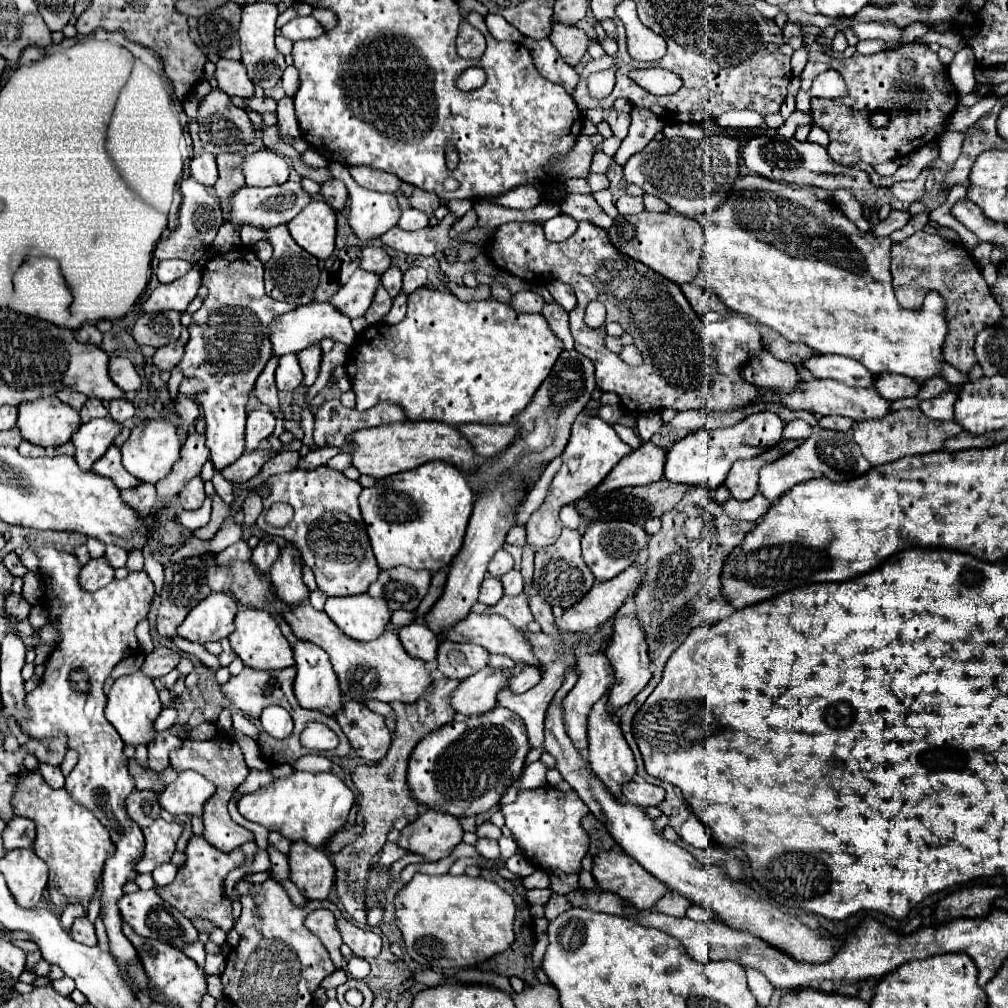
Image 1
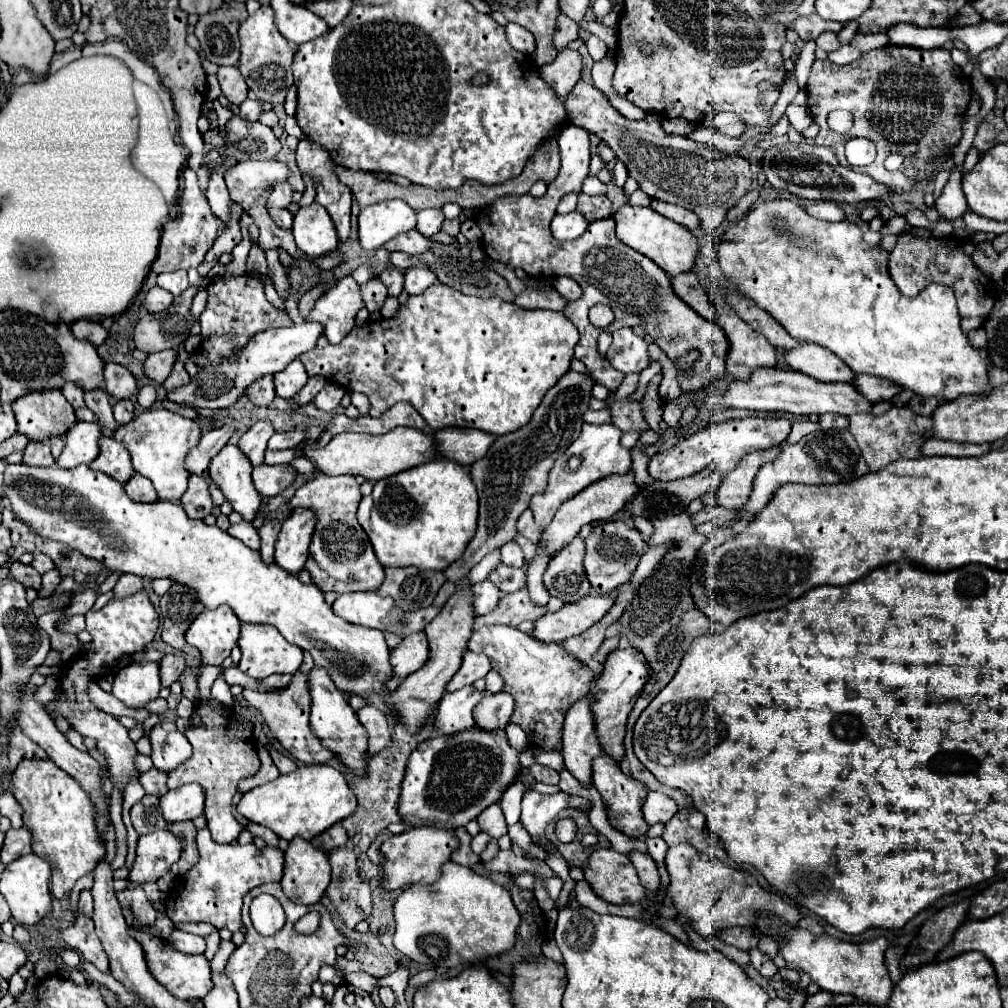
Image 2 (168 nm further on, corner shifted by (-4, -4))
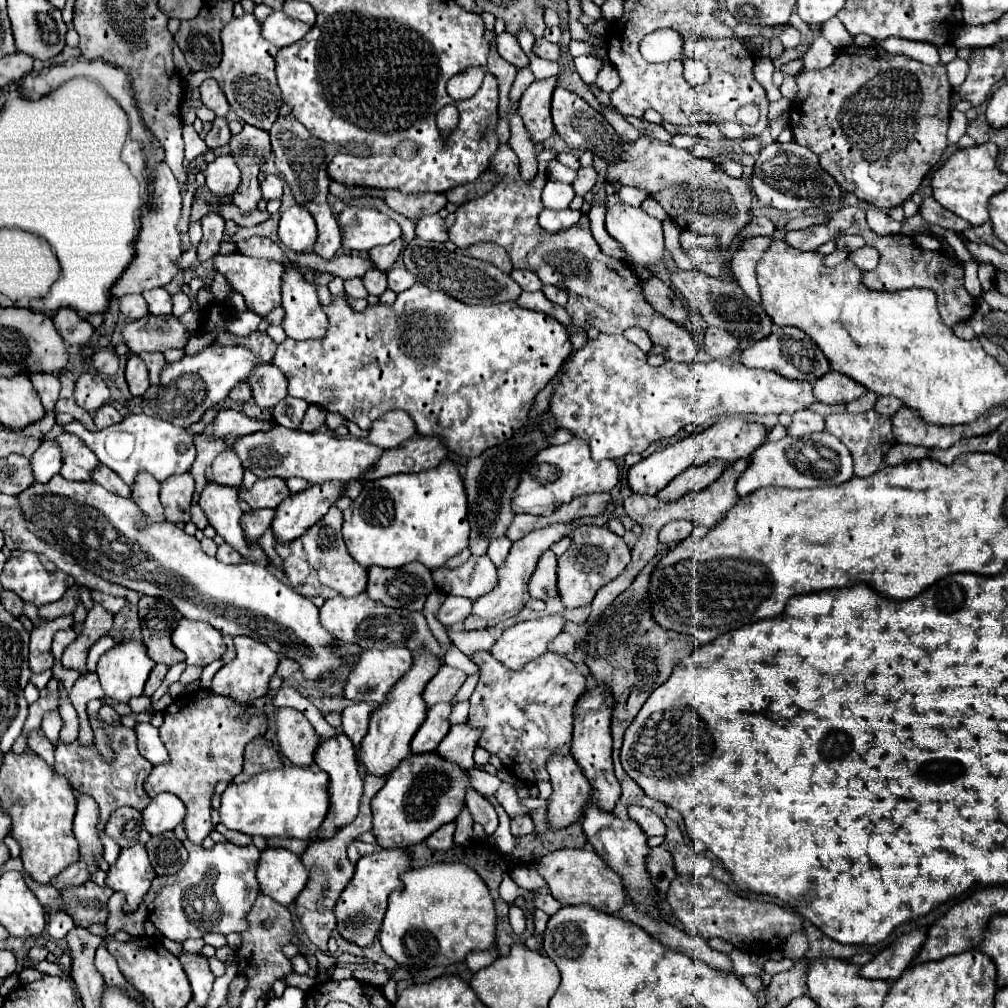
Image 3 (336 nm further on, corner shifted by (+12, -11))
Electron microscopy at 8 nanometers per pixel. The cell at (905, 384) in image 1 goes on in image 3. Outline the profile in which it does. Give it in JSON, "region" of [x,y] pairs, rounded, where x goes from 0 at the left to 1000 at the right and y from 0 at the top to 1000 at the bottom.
{"region":[[[823,367],[813,375],[813,379],[806,379],[806,391],[810,391],[810,397],[815,401],[837,401],[853,395],[857,391],[857,383],[851,379],[845,379],[845,375],[837,371],[829,371]]]}

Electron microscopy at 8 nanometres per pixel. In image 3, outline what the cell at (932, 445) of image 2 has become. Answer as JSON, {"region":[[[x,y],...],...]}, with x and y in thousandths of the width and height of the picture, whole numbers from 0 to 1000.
{"region":[[[887,440],[881,450],[877,450],[877,460],[889,462],[895,458],[905,458],[905,456],[915,456],[921,454],[921,446],[915,442],[901,442],[901,440]]]}

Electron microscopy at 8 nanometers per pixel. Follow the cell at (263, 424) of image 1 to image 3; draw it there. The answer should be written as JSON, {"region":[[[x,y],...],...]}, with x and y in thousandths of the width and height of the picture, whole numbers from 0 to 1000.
{"region":[[[224,444],[220,450],[216,450],[212,454],[210,462],[208,462],[208,474],[210,474],[210,478],[220,480],[220,482],[238,484],[240,470],[242,470],[242,464],[238,460],[238,454],[228,444]]]}

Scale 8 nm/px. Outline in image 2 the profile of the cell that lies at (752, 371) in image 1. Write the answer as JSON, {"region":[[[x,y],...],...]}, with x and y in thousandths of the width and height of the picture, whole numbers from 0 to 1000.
{"region":[[[712,313],[710,322],[716,324],[724,336],[720,370],[726,376],[742,378],[748,366],[772,362],[770,346],[754,330],[746,328],[732,313]]]}

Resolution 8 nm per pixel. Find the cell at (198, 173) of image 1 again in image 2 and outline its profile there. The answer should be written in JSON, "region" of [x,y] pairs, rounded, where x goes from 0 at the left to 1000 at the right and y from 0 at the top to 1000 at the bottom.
{"region":[[[210,172],[208,174],[208,182],[206,182],[206,188],[204,188],[204,195],[206,195],[206,201],[210,205],[210,211],[224,221],[226,219],[228,193],[226,193],[222,176],[218,176],[216,172]]]}

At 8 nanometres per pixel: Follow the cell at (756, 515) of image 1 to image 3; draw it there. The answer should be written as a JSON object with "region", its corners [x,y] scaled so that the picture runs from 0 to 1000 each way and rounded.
{"region":[[[683,516],[665,518],[665,520],[661,520],[661,522],[655,526],[655,530],[653,530],[655,542],[663,542],[663,540],[667,540],[667,538],[675,538],[675,536],[679,536],[681,532],[685,532],[687,526],[688,526],[688,520],[683,518]]]}

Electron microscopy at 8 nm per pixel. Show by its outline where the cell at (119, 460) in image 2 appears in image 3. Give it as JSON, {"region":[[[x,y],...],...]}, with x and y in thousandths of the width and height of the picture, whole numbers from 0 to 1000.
{"region":[[[60,431],[54,438],[63,450],[60,472],[65,476],[89,476],[89,468],[97,462],[95,450],[91,450],[91,446],[87,446],[87,442],[73,431]]]}

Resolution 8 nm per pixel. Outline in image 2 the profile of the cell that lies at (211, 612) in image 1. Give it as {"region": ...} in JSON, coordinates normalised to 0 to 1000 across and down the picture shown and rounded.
{"region":[[[226,600],[200,606],[185,626],[185,636],[198,644],[200,658],[220,660],[238,632],[238,614]]]}

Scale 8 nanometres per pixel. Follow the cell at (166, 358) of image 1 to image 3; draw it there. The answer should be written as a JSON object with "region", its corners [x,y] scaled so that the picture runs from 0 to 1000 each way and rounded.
{"region":[[[131,351],[127,355],[127,361],[125,361],[125,379],[127,379],[127,385],[129,385],[131,393],[141,393],[149,385],[145,361],[135,351]]]}

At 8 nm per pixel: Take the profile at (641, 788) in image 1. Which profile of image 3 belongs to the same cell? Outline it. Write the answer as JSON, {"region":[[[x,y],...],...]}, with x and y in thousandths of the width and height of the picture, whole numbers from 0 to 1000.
{"region":[[[625,800],[623,802],[623,810],[643,827],[643,829],[659,829],[661,827],[661,819],[659,815],[643,802],[637,800]]]}

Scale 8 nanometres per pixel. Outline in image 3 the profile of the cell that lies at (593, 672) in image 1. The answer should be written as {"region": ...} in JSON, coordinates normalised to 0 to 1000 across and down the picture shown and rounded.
{"region":[[[550,748],[542,762],[550,784],[544,792],[542,815],[550,823],[563,821],[577,812],[587,782],[567,750]]]}

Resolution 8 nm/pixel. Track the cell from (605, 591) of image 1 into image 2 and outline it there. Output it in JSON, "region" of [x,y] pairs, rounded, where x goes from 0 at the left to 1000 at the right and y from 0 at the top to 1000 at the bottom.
{"region":[[[587,588],[583,592],[577,592],[573,598],[560,600],[556,606],[542,608],[540,612],[536,612],[530,618],[530,626],[526,630],[540,638],[556,638],[560,634],[577,630],[605,606],[609,596],[611,588]]]}

